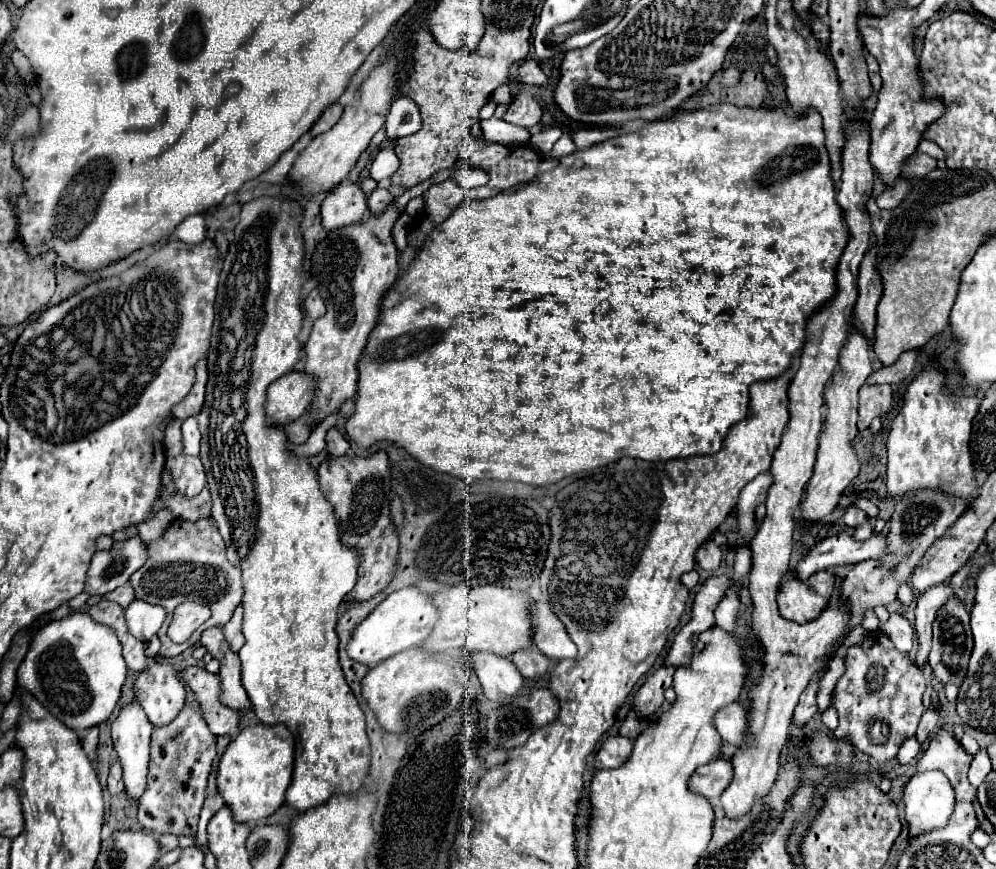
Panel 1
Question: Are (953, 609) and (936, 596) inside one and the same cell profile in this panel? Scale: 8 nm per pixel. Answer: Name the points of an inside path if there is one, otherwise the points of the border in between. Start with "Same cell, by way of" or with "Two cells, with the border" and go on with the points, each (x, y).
Two cells, with the border (927, 662), (933, 640), (933, 625), (936, 621), (936, 614), (938, 614), (938, 610), (949, 599), (956, 596)

